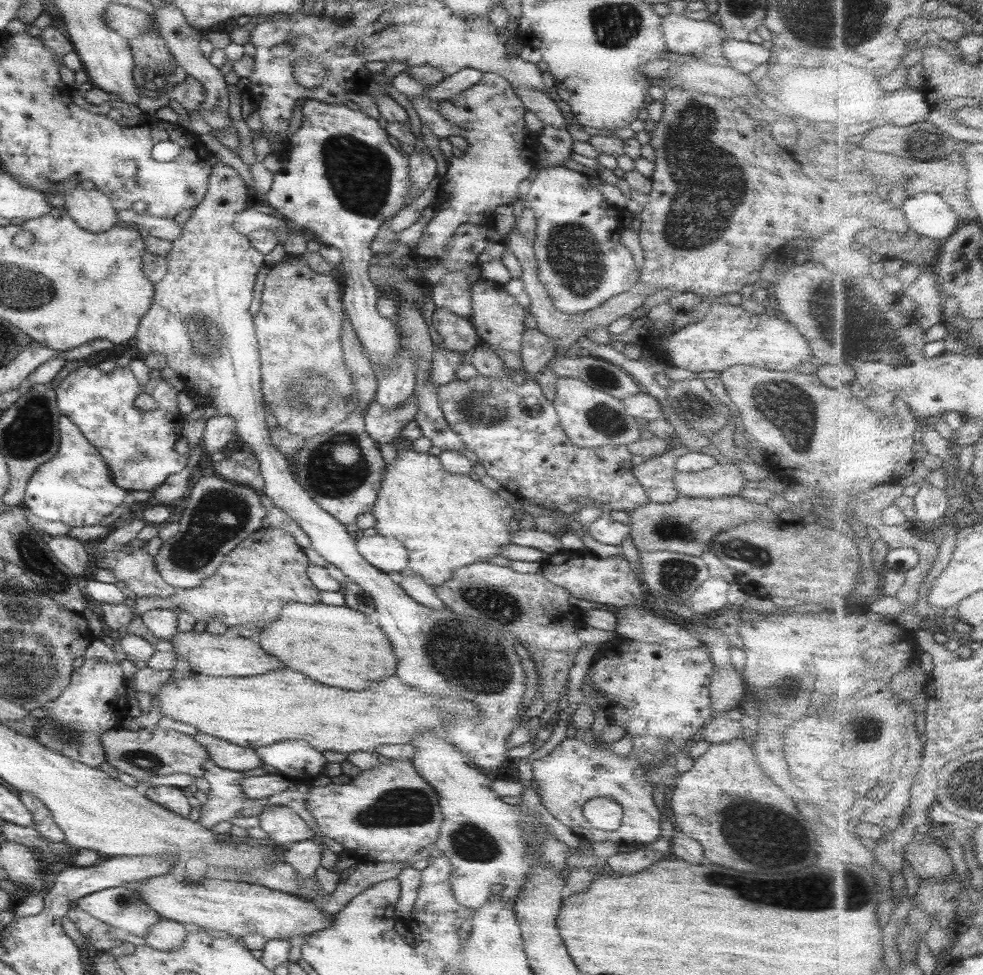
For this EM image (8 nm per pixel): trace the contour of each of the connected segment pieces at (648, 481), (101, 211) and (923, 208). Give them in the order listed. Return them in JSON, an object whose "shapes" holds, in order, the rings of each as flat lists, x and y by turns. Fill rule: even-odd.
{"shapes":[[[683,445,668,448,663,454,649,457,632,467,632,475,645,491,648,502,667,504,678,497,674,489,674,462,688,450]],[[75,185,62,198,67,216,86,232,105,232,117,224,117,211,110,200,97,189,84,190]],[[917,193,904,200,907,218,921,240,937,246,950,239,962,221,943,197,931,193]]]}

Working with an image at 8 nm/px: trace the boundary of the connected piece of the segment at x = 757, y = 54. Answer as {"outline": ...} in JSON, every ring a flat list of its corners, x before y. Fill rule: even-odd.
{"outline":[[726,37,722,40,719,50,728,65,739,74,746,75,759,64,767,62,770,52,760,44,749,41,736,41]]}

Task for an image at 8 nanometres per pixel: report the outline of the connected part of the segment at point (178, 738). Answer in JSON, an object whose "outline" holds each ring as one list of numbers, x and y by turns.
{"outline":[[156,725,139,728,137,731,127,731,121,727,104,732,100,743,109,766,116,768,119,773,129,774,135,780,145,781,151,776,160,774,189,774,193,778,201,777,205,765,210,763,204,748,195,742,192,735,186,735,172,729,162,729]]}

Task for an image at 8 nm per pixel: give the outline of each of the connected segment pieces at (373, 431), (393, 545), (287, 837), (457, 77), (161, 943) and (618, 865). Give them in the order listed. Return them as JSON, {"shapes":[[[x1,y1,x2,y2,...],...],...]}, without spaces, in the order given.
{"shapes":[[[414,392,401,406,391,410,385,410,380,404,372,401,363,412,364,431,377,447,378,444,389,444,399,431,413,420,415,411]],[[357,534,355,544,359,556,371,564,371,567,387,574,406,572,407,551,397,539,379,535,360,536]],[[265,805,257,818,259,828,273,845,287,848,315,835,303,819,281,805]],[[463,68,450,74,439,82,431,85,427,90,427,99,429,101,443,101,458,98,467,88,473,87,480,79,482,72,472,68]],[[160,917,160,920,152,924,147,934,141,938,143,944,148,947,171,952,183,944,187,934,187,925,182,925]],[[635,850,629,853,616,853,603,862,611,875,630,875,662,859,659,852,653,850]]]}

